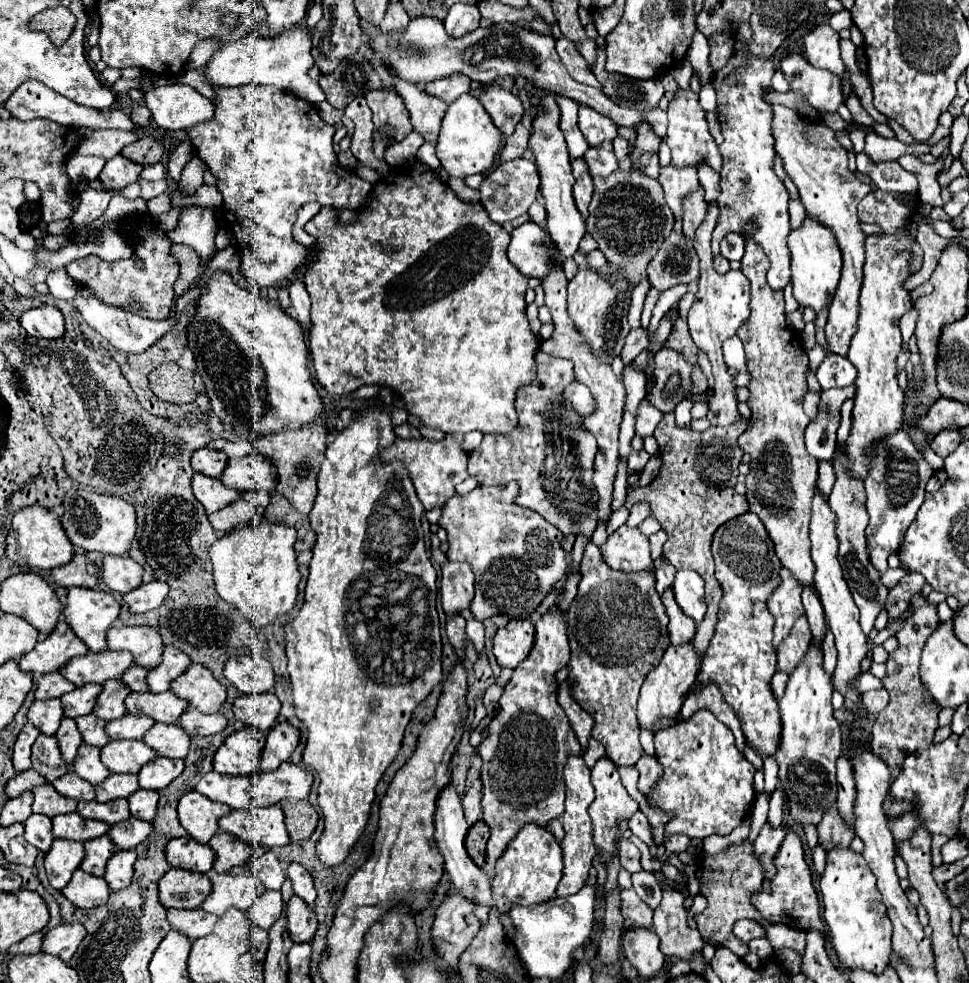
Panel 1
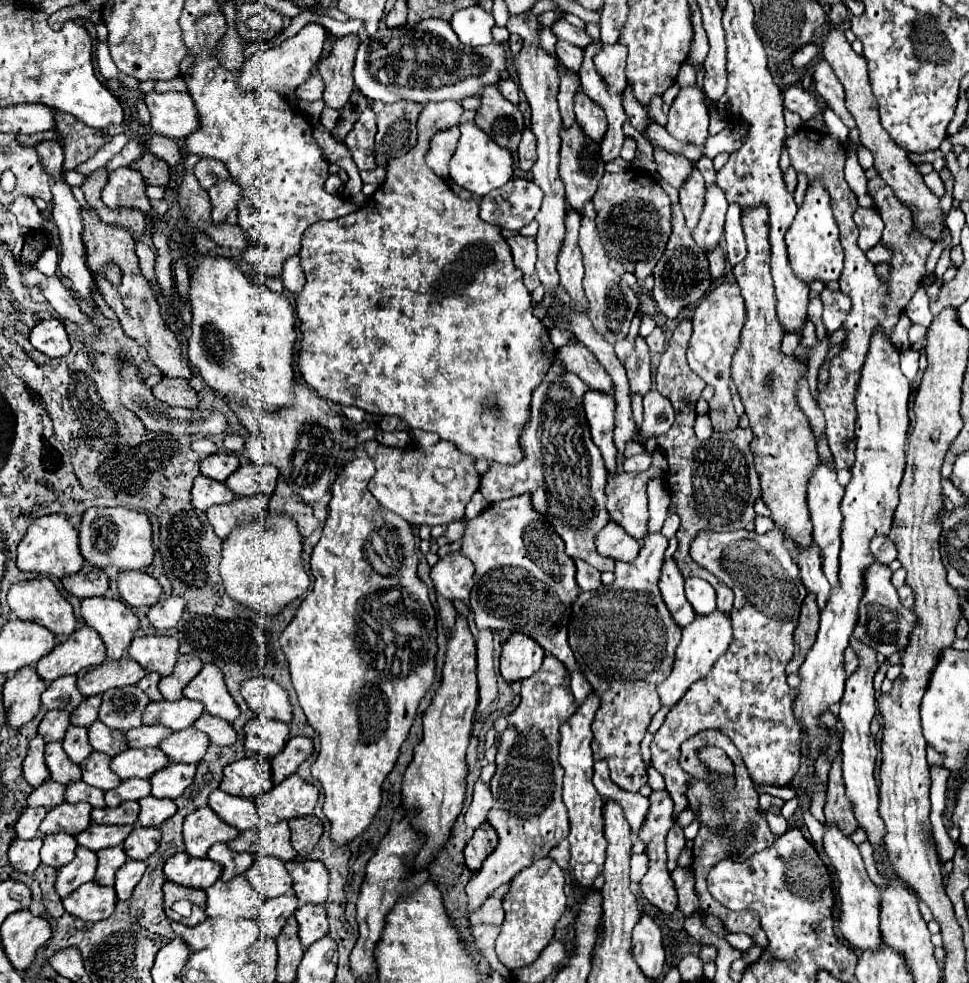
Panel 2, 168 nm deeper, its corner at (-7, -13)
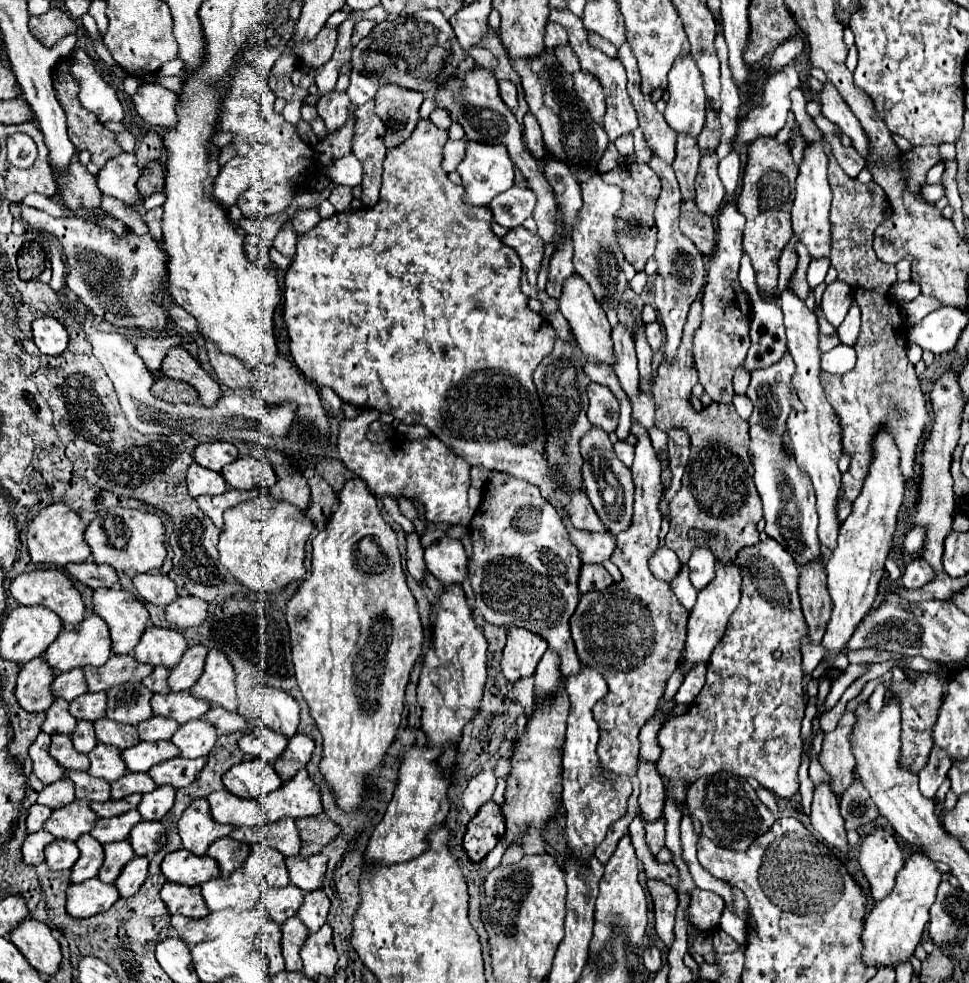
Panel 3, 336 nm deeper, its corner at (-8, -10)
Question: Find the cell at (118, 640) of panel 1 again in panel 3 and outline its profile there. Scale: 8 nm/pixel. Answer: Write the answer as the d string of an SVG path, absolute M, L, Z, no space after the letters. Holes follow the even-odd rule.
M149 627L135 647L135 657L141 663L149 663L153 667L163 665L167 669L173 669L179 665L185 649L187 643L179 631Z

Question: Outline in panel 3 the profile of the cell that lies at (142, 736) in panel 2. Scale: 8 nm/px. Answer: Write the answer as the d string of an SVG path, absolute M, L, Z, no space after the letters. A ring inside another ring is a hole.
M153 715L151 719L141 721L137 725L139 741L161 741L161 739L169 739L177 729L179 729L177 721L173 721L173 719L159 719L157 715Z

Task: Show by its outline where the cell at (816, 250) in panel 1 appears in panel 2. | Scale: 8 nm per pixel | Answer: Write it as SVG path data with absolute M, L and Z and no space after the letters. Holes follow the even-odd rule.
M814 178L808 182L808 190L804 196L804 204L798 208L798 214L788 228L786 234L786 246L788 246L788 258L794 274L802 282L812 282L820 278L822 282L828 280L838 280L842 266L844 266L844 252L838 240L838 226L832 216L832 206L830 206L830 196L824 190L824 184L820 178Z

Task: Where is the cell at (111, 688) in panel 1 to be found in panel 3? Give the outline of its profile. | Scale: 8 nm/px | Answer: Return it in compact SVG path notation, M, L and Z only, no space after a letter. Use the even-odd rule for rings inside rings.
M121 683L117 687L111 687L107 691L107 719L117 721L117 723L127 723L127 725L137 725L141 721L147 721L153 717L151 711L151 701L153 693L143 687L143 683Z

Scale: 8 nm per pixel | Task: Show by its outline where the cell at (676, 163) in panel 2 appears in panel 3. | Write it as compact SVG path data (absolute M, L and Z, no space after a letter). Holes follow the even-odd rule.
M621 45L619 51L619 61L623 63L627 71L627 91L633 101L633 107L637 111L639 127L647 139L647 145L651 151L661 157L665 163L675 161L675 145L677 145L677 133L665 123L663 115L657 111L657 107L651 103L649 95L643 95L639 89L639 71L637 71L637 61L633 59L633 53L629 51L629 45Z

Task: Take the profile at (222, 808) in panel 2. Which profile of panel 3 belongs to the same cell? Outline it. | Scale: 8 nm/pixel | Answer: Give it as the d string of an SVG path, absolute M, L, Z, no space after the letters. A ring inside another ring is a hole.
M221 789L213 791L207 801L211 805L211 815L217 823L229 823L233 827L259 827L267 823L265 811L261 811L261 803L257 803L255 799L241 799L231 795L227 789Z

